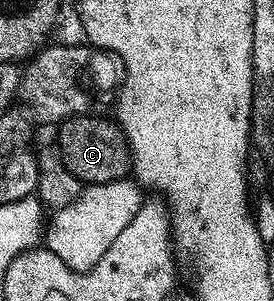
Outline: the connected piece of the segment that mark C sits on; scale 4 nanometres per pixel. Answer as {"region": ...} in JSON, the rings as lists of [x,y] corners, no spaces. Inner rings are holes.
{"region":[[[75,115],[61,122],[56,142],[61,161],[78,183],[99,185],[121,181],[131,172],[130,145],[126,135],[113,120],[106,117]]]}

